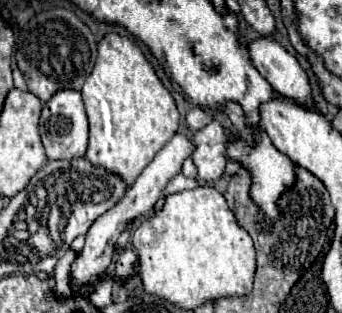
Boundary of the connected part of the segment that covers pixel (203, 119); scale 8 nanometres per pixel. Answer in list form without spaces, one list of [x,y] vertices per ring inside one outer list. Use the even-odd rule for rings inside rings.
[[[195,106],[195,108],[187,114],[187,124],[189,124],[189,130],[191,130],[191,132],[201,130],[201,128],[207,126],[211,120],[213,120],[211,112],[207,112],[207,110],[199,108],[199,106]]]

